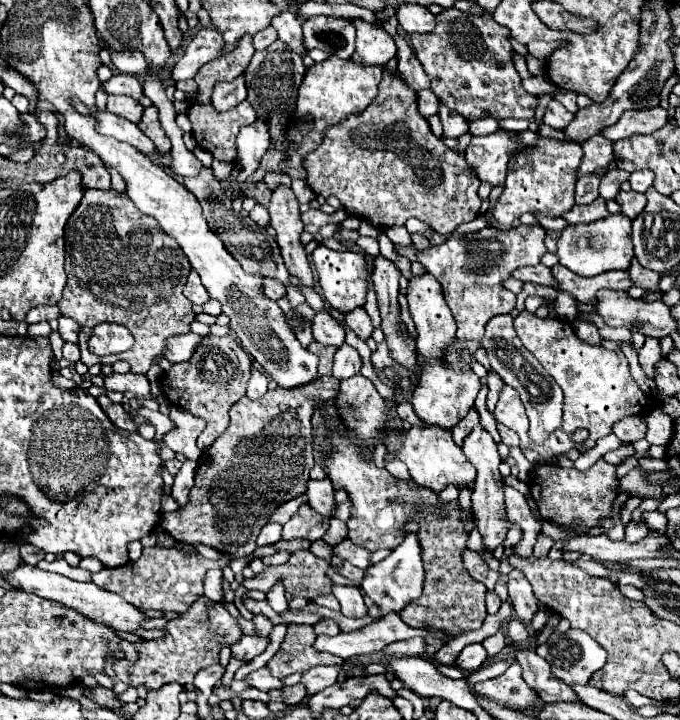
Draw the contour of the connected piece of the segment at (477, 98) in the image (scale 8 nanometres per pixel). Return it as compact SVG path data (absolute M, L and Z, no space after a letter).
M445 8L435 20L435 30L429 34L411 34L411 44L431 80L431 90L439 96L441 104L459 112L467 120L487 116L495 120L531 120L535 116L537 96L525 92L515 70L513 46L509 42L511 32L497 24L487 10L481 14L469 14L457 8Z

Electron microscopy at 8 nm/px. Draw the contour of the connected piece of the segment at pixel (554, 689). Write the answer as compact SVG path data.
M513 648L513 656L517 660L517 664L521 664L523 668L523 678L529 684L529 688L533 688L543 702L581 702L581 698L573 692L573 688L569 688L567 684L561 684L561 680L557 680L551 674L549 664L537 656L533 650L529 648Z

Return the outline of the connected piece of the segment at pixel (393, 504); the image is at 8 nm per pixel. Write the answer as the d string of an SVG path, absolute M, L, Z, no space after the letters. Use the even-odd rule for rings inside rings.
M331 432L329 436L333 436L333 452L327 456L329 478L335 488L345 488L353 500L351 522L347 522L351 542L367 548L369 552L397 548L405 536L403 522L421 522L417 536L421 540L425 564L423 594L399 612L401 620L411 628L429 628L451 636L479 630L487 616L487 588L475 582L461 562L461 550L465 550L467 536L473 528L473 524L467 524L467 520L473 520L471 514L463 514L457 500L441 504L433 490L421 488L413 484L413 480L397 480L387 470L379 470L373 462L363 460L359 456L359 448L343 432Z

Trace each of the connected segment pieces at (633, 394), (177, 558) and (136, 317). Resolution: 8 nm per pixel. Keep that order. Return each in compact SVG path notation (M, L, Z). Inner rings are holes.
M523 310L517 318L515 318L515 330L517 336L521 338L523 346L541 362L541 366L553 376L553 380L561 386L563 390L563 424L557 428L549 436L549 440L545 440L545 444L541 446L533 446L527 438L527 414L525 408L521 404L521 398L517 394L517 390L513 390L511 386L505 386L497 408L493 412L495 420L505 424L507 428L515 430L521 438L521 448L531 448L535 452L541 454L543 460L551 460L563 452L569 452L571 448L579 448L579 450L589 450L595 446L595 442L601 436L611 434L613 426L629 416L639 416L645 408L655 408L657 400L653 400L651 394L645 394L639 384L635 382L635 378L629 372L629 362L623 356L623 352L613 352L607 350L603 346L591 346L587 342L583 342L581 338L577 338L577 334L573 332L573 326L565 320L559 318L539 318L527 310ZM579 428L587 428L589 430L589 438L583 444L573 442L573 432Z
M143 548L143 554L137 562L127 562L121 568L105 570L105 582L103 572L93 576L93 582L97 582L101 588L119 594L121 598L129 600L131 604L137 604L141 610L173 610L173 612L185 612L197 598L203 596L203 576L209 568L215 568L213 560L197 558L195 554L185 554L177 548Z
M85 190L83 200L65 226L67 284L59 302L61 314L81 324L78 336L81 362L93 366L125 360L130 364L131 372L147 372L151 360L165 348L165 342L185 334L195 320L195 312L183 296L189 270L189 260L177 242L169 240L159 224L141 214L125 194L121 196L113 190ZM97 322L127 326L135 336L135 346L125 354L93 356L87 350L87 340Z

